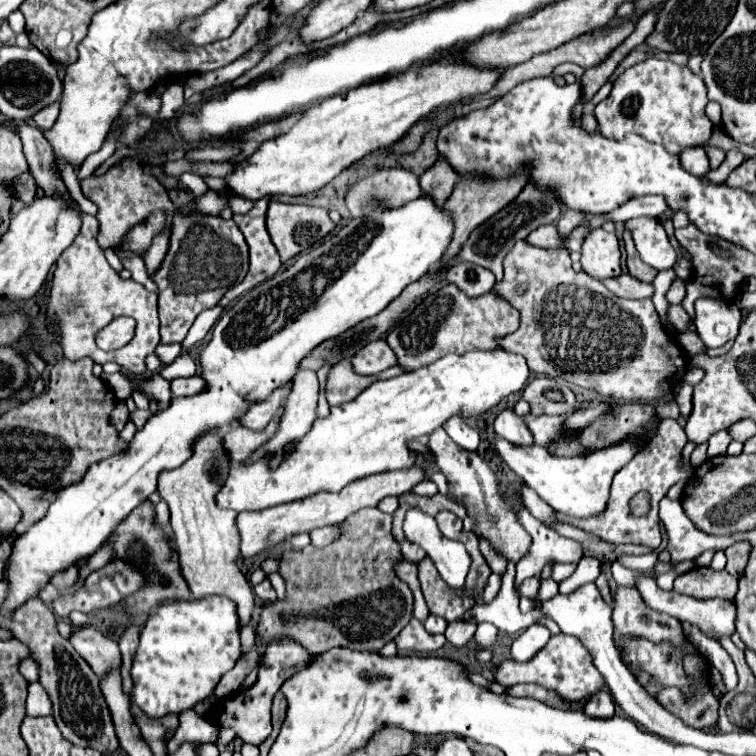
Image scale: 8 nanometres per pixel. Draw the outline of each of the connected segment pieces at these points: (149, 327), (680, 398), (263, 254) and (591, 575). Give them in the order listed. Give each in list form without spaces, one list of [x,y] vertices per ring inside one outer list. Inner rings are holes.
[[[82,215],[82,229],[76,241],[58,257],[56,271],[50,287],[48,301],[48,323],[46,329],[60,343],[64,357],[78,361],[82,357],[94,359],[94,363],[104,365],[108,361],[116,361],[124,371],[132,375],[144,375],[146,365],[144,359],[154,353],[158,341],[158,299],[154,293],[148,293],[136,281],[124,281],[120,275],[108,265],[104,251],[98,241],[98,219],[90,215]],[[114,317],[132,317],[136,321],[134,339],[116,351],[102,351],[96,347],[96,333],[108,325]]]
[[[680,383],[676,389],[674,389],[674,399],[680,407],[680,415],[688,417],[692,413],[692,385],[688,383]]]
[[[260,197],[246,215],[234,215],[234,221],[240,227],[240,231],[244,233],[246,243],[250,247],[250,271],[242,283],[234,285],[222,297],[222,301],[220,301],[222,307],[226,307],[234,299],[242,297],[252,287],[264,283],[282,267],[280,255],[276,253],[276,247],[272,245],[272,239],[268,237],[268,229],[266,229],[266,221],[264,221],[270,199],[272,197]]]
[[[582,557],[582,561],[578,563],[576,573],[570,579],[566,579],[558,585],[558,593],[568,595],[568,593],[576,591],[580,585],[596,581],[598,575],[600,575],[600,561],[594,559],[594,557]]]

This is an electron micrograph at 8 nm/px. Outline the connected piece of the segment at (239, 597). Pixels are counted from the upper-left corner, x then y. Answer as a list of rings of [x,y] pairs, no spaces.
[[[212,429],[212,433],[204,433],[200,441],[196,441],[192,449],[192,457],[180,465],[180,469],[170,469],[160,473],[158,481],[158,491],[162,499],[170,507],[170,527],[174,533],[174,547],[178,551],[182,575],[192,591],[194,597],[208,597],[208,595],[222,595],[228,597],[236,603],[236,613],[240,617],[240,627],[246,627],[252,619],[252,609],[254,609],[254,593],[252,587],[248,585],[246,577],[242,575],[238,567],[238,557],[240,557],[240,535],[236,529],[236,511],[222,511],[216,507],[216,493],[222,489],[224,481],[228,479],[230,473],[230,459],[224,449],[224,433],[220,429]]]

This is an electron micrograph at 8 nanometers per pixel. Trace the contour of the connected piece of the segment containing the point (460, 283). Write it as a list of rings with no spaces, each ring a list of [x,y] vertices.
[[[458,263],[454,265],[448,273],[446,279],[456,285],[462,293],[466,293],[468,297],[480,297],[484,293],[490,293],[496,279],[494,275],[478,265],[472,263]]]

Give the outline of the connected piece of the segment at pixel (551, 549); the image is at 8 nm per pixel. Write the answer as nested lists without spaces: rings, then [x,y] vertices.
[[[526,507],[518,511],[518,519],[530,533],[532,545],[530,553],[520,561],[520,565],[516,565],[516,585],[522,583],[526,577],[538,577],[542,567],[552,559],[558,563],[574,563],[580,561],[580,557],[584,555],[582,547],[576,541],[560,537],[556,531],[542,525],[528,513]]]

